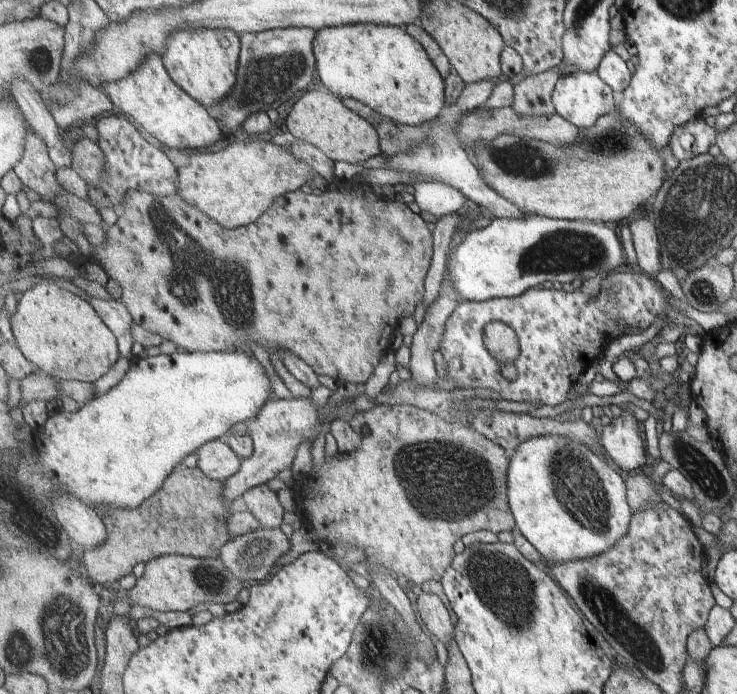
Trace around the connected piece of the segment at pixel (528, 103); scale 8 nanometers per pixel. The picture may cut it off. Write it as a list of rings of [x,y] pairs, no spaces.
[[[558,67],[538,75],[529,75],[515,87],[515,110],[520,115],[557,113],[552,99],[557,81],[563,76]]]

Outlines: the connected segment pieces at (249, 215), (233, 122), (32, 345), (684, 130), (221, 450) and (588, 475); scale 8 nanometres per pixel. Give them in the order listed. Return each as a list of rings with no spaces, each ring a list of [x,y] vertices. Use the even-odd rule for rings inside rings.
[[[257,135],[242,141],[232,140],[218,152],[195,153],[189,166],[179,170],[180,189],[177,194],[229,228],[257,222],[286,194],[298,191],[305,184],[312,187],[311,182],[317,176],[314,166],[292,155],[287,146]]]
[[[289,27],[271,29],[262,33],[247,33],[241,36],[242,54],[238,70],[238,84],[225,101],[219,104],[220,125],[226,134],[232,132],[259,111],[279,108],[295,92],[307,90],[311,86],[318,62],[314,53],[314,42],[318,32],[309,27]],[[289,84],[289,88],[287,88]]]
[[[40,282],[23,292],[17,303],[11,319],[16,344],[34,365],[55,378],[97,382],[119,360],[120,348],[111,327],[81,296],[51,282]]]
[[[699,116],[683,126],[678,126],[669,145],[675,158],[681,162],[709,152],[717,135],[718,131],[709,126],[703,116]]]
[[[226,439],[208,442],[197,452],[197,456],[197,467],[218,481],[227,480],[237,474],[244,460],[232,449]]]
[[[547,435],[544,437],[533,437],[519,445],[515,454],[510,458],[510,468],[508,469],[508,498],[515,520],[518,522],[517,528],[531,541],[531,544],[544,556],[546,565],[568,563],[569,561],[584,561],[594,559],[608,550],[614,548],[622,538],[630,533],[631,523],[634,520],[634,511],[631,508],[628,490],[626,485],[626,475],[621,472],[611,461],[601,458],[588,446],[571,440],[569,437],[559,435]]]

